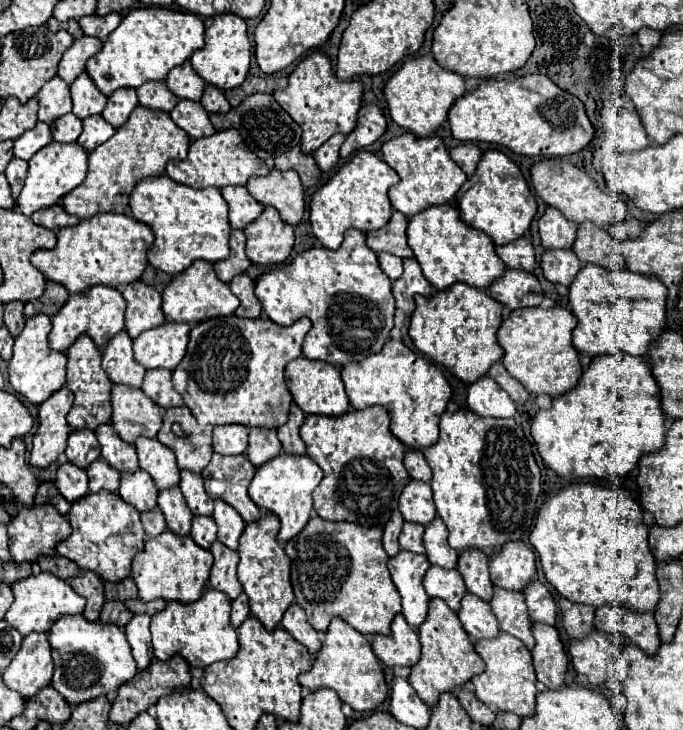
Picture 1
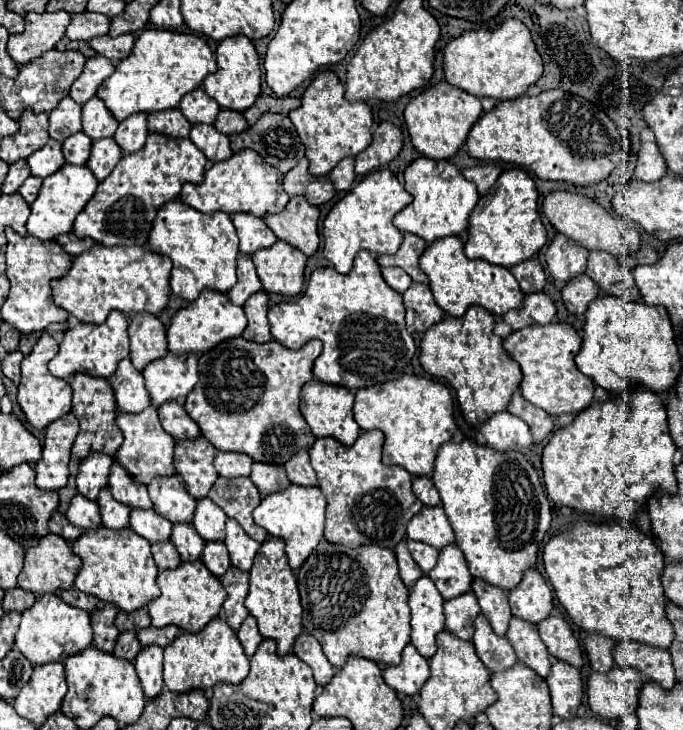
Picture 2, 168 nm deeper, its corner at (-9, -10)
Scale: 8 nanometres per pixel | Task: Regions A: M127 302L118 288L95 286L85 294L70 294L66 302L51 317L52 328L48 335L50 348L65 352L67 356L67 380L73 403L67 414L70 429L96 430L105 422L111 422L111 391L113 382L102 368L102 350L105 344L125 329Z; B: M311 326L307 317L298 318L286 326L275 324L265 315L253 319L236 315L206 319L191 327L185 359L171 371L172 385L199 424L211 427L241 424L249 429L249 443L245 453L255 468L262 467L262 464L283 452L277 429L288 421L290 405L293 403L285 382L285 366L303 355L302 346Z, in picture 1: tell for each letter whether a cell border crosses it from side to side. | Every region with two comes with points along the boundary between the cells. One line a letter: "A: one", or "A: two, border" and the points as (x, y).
A: two, border (102, 349), (85, 333), (82, 333), (64, 351)
B: two, border (249, 429), (253, 426), (273, 427), (276, 429)

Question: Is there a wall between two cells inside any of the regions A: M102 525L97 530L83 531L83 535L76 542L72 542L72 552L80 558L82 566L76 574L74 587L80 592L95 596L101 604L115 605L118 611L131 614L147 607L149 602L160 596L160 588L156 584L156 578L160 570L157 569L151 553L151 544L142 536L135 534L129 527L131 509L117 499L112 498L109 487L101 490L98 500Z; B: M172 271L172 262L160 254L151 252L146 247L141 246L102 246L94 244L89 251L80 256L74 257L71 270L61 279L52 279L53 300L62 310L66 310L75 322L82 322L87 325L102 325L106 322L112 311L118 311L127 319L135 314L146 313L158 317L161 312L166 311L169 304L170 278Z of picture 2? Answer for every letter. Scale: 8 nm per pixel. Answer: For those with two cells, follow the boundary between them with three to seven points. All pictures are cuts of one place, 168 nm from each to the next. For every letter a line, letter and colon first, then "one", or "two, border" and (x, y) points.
A: two, border (101, 525), (105, 525), (115, 531), (128, 527)
B: one

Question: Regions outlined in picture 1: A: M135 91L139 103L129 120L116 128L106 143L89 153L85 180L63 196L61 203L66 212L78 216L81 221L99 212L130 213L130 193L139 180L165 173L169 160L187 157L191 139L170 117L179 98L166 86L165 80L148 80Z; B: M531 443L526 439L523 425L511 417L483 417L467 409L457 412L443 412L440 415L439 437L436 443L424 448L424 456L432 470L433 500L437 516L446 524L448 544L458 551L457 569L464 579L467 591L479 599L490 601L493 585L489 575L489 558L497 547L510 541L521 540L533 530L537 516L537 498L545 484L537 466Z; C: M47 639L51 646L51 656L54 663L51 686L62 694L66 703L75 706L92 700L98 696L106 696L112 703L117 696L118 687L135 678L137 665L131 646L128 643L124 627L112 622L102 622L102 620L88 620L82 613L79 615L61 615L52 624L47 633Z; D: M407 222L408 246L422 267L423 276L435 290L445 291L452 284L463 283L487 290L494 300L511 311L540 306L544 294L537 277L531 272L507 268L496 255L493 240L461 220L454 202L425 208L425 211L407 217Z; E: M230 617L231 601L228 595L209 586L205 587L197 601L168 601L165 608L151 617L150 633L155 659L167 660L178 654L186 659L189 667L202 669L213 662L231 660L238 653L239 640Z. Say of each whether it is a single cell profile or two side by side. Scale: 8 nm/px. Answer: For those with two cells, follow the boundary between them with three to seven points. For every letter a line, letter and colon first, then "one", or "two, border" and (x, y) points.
A: two, border (138, 103), (153, 110), (163, 110), (169, 113)
B: two, border (459, 553), (462, 550), (474, 549), (487, 554)
C: one
D: two, border (507, 268), (496, 279), (485, 289)
E: one

